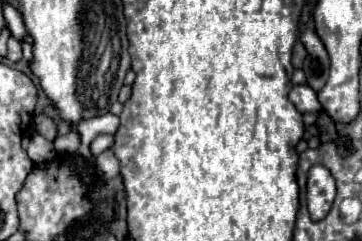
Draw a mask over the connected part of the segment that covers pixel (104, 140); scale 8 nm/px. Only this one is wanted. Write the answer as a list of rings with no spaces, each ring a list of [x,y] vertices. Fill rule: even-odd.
[[[101,134],[101,136],[97,136],[97,138],[91,142],[91,152],[93,152],[95,156],[99,156],[101,152],[109,150],[111,146],[113,146],[113,136],[111,136],[111,134]]]

